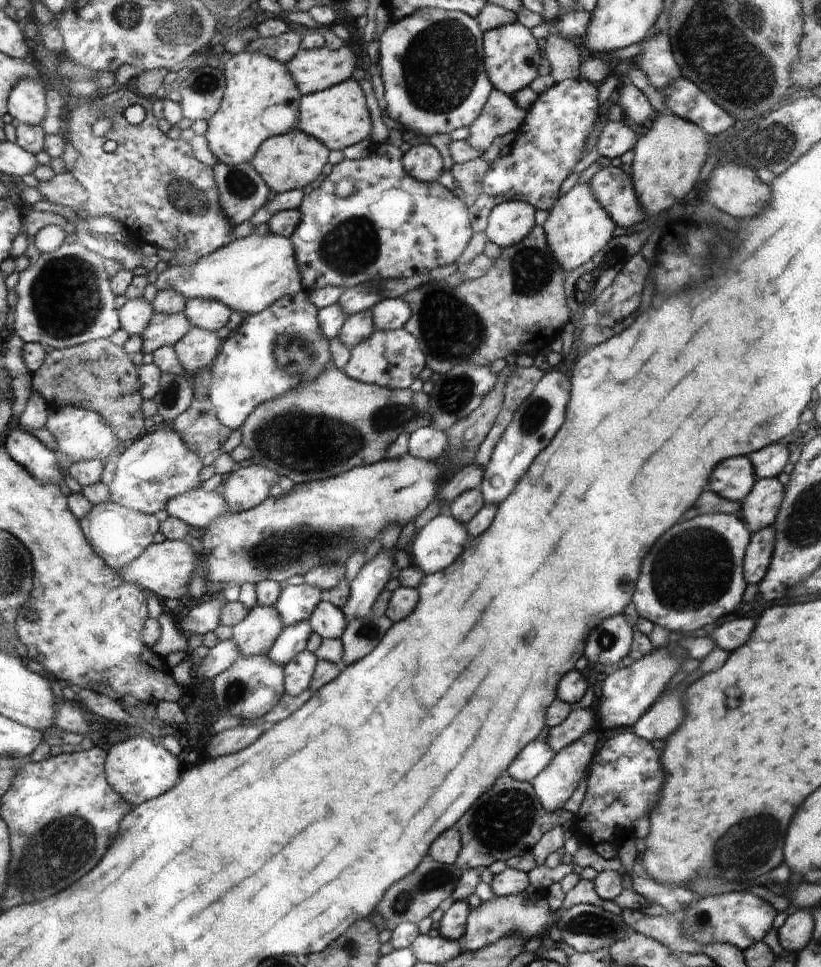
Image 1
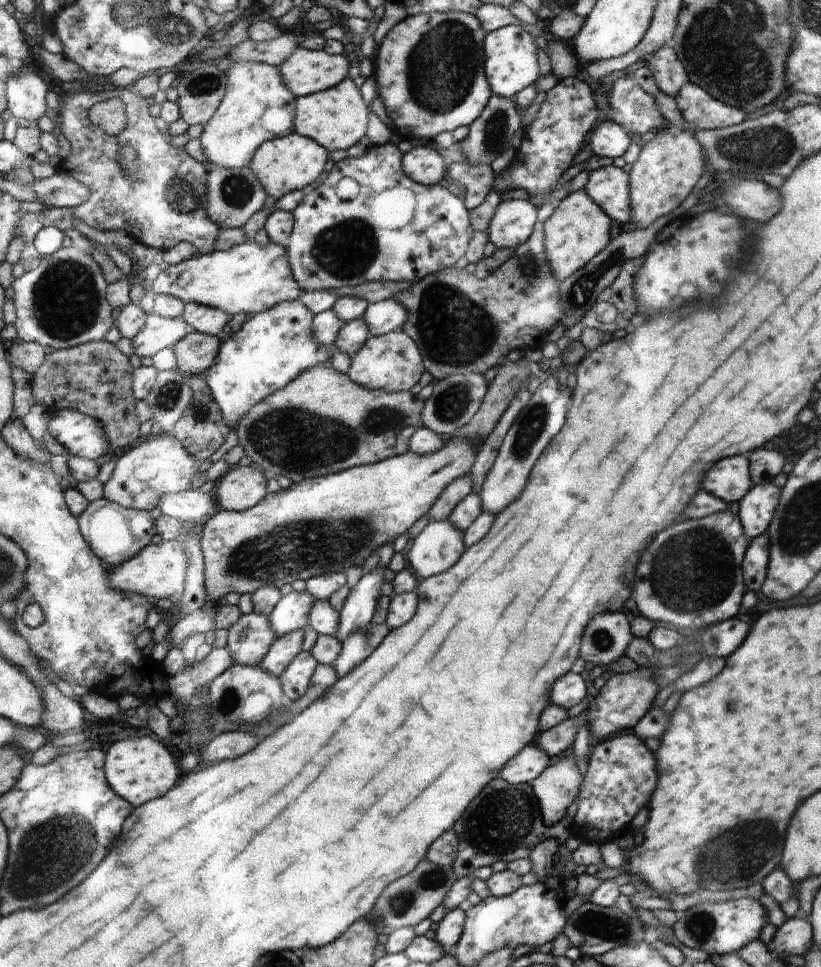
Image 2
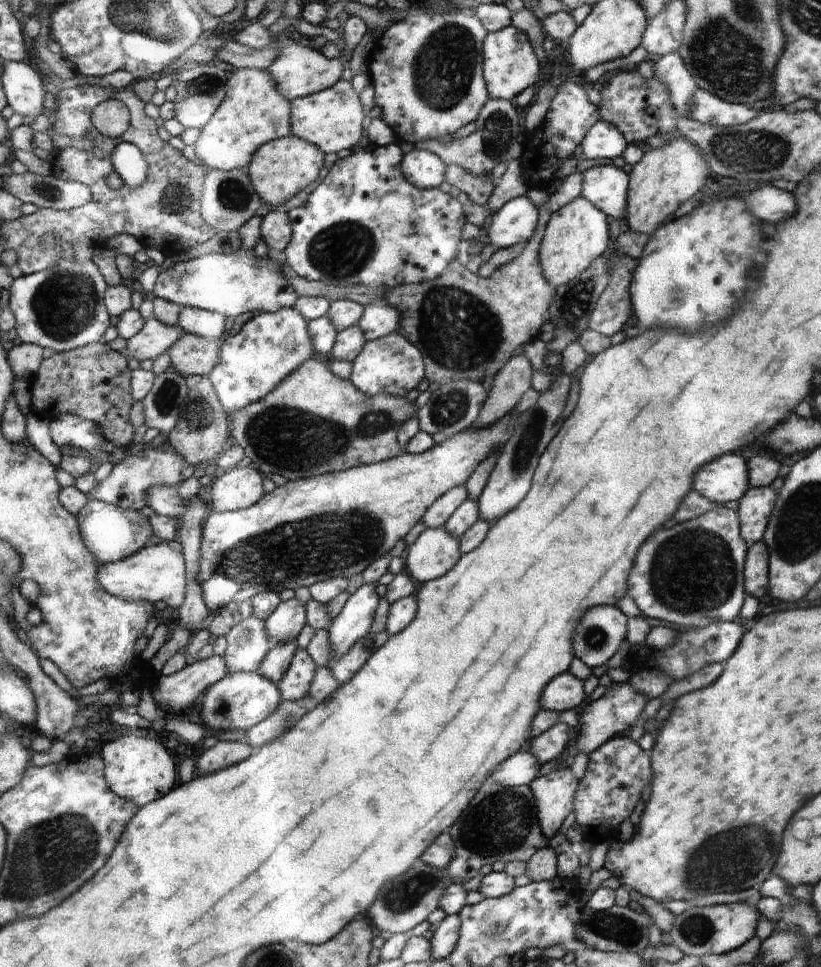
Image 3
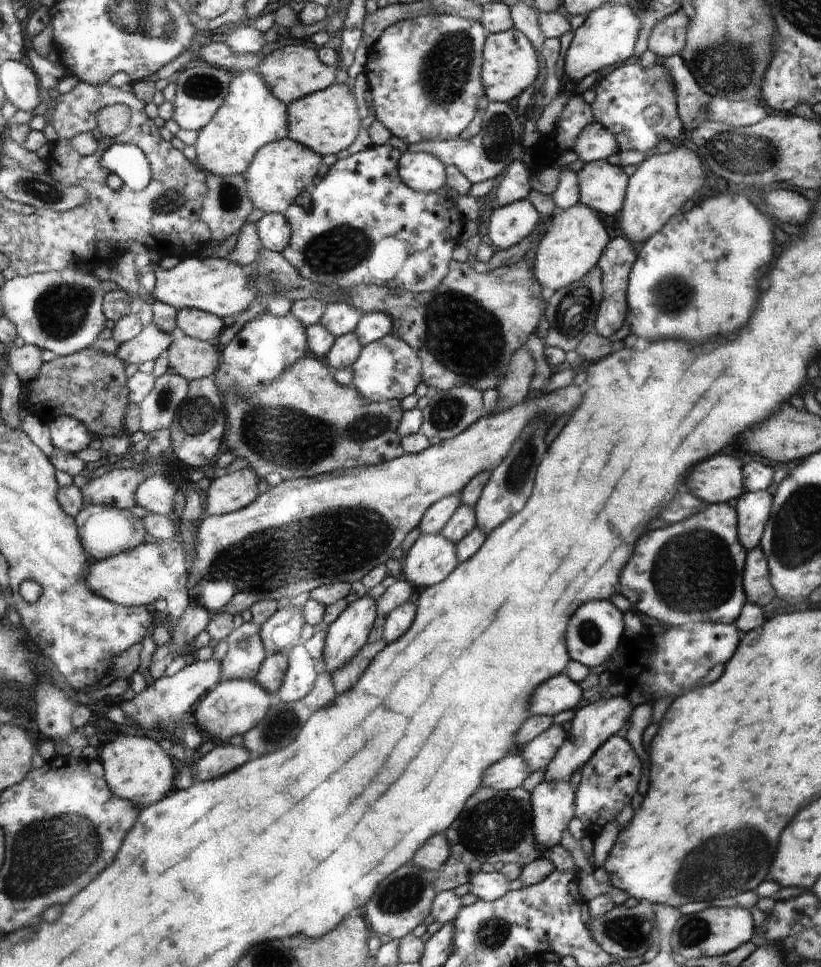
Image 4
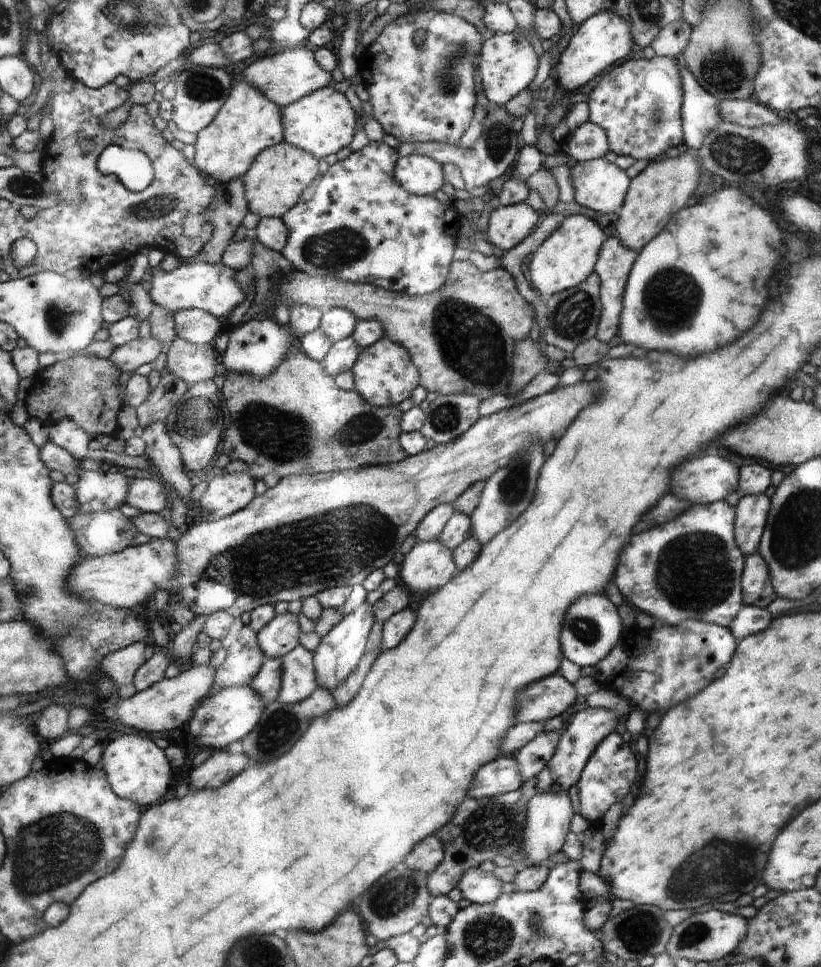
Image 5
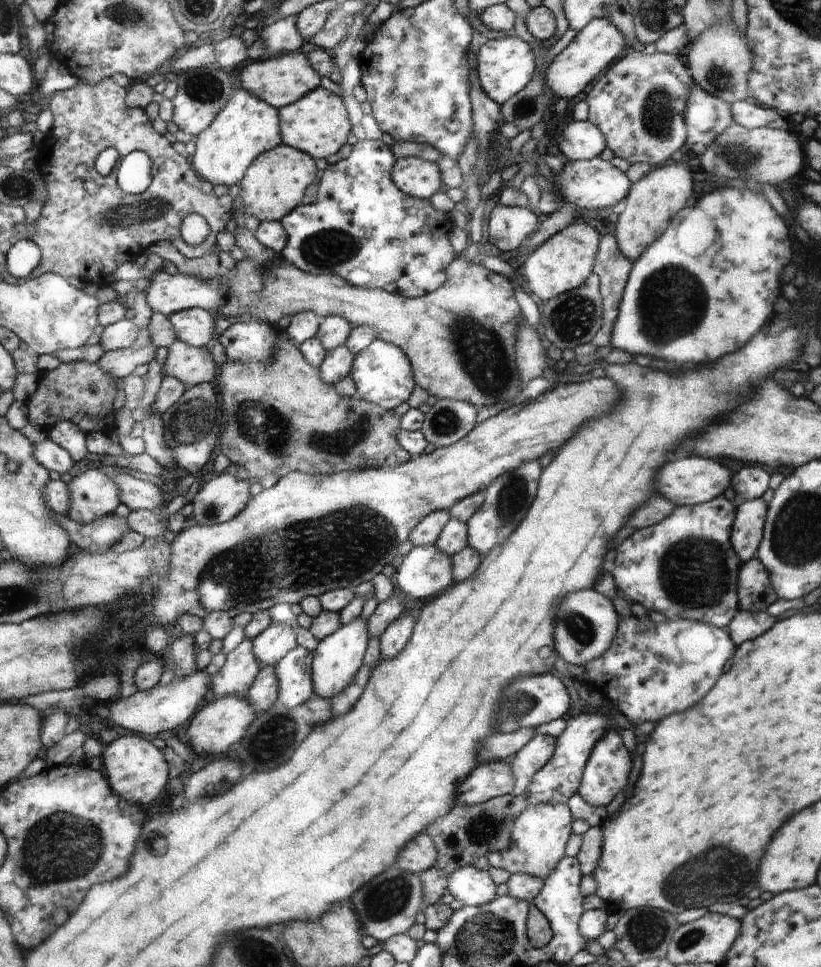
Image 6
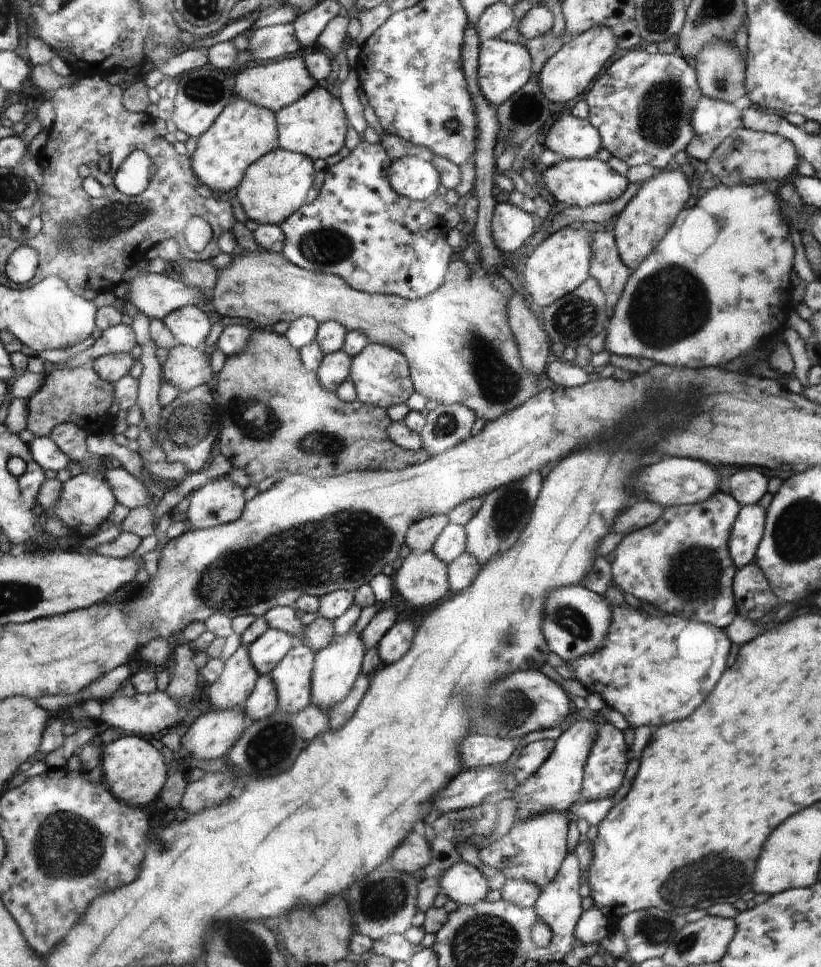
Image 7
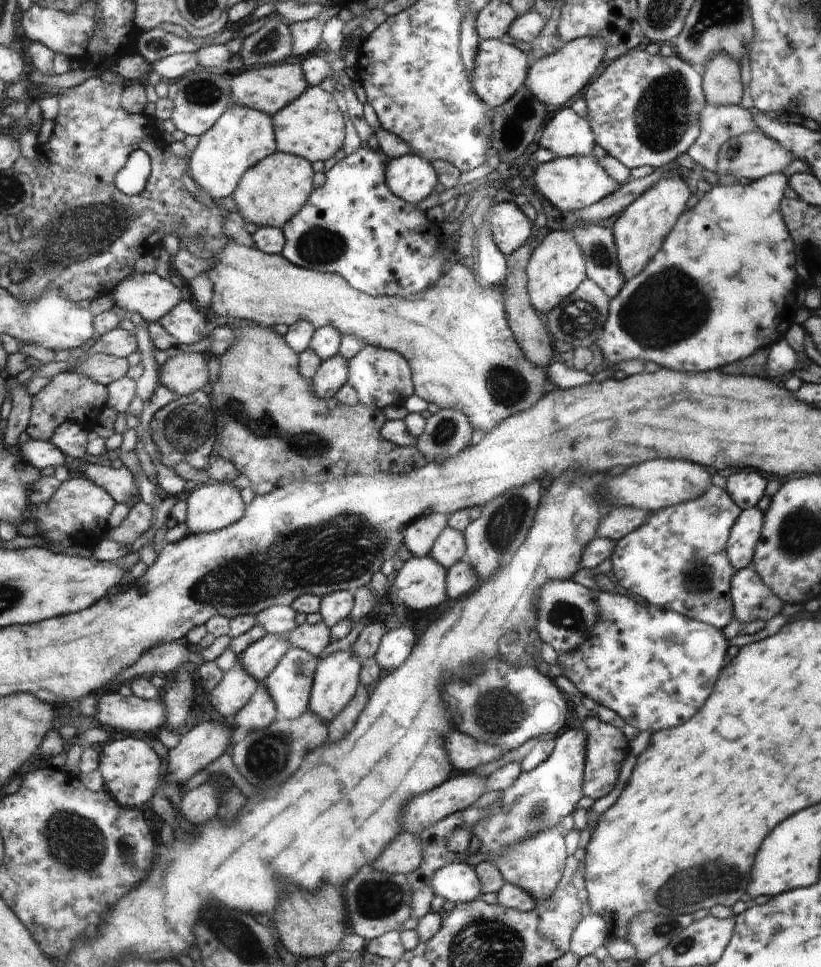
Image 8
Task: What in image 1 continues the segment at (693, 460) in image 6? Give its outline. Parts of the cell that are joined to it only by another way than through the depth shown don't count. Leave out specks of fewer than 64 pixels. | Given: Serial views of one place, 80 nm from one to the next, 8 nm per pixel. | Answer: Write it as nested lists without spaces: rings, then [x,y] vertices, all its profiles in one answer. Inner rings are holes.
[[[749,456],[726,460],[714,468],[714,480],[710,480],[710,491],[729,501],[741,502],[748,498],[756,486],[756,469]]]

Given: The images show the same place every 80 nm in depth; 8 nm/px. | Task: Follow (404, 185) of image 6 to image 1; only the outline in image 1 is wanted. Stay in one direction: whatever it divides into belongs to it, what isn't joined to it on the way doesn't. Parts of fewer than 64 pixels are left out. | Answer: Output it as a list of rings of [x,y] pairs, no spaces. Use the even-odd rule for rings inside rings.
[[[430,143],[419,144],[404,154],[404,170],[416,180],[434,183],[442,174],[442,158]]]

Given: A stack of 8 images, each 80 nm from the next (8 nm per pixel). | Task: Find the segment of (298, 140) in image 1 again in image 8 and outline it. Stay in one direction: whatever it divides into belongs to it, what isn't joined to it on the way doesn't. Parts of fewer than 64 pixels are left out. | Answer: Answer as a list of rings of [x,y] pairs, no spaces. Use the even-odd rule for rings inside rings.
[[[278,150],[262,159],[256,166],[249,168],[239,180],[232,198],[236,201],[245,223],[252,222],[258,227],[281,229],[293,218],[312,195],[312,163],[305,158],[283,153]]]

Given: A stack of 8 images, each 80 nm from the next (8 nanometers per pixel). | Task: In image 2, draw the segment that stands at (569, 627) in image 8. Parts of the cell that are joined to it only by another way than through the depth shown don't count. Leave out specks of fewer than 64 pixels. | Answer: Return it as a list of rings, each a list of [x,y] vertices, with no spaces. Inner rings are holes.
[[[606,612],[606,616],[598,616],[590,628],[586,628],[586,640],[582,640],[582,660],[588,665],[609,665],[626,654],[628,645],[634,636],[631,624],[623,612]]]

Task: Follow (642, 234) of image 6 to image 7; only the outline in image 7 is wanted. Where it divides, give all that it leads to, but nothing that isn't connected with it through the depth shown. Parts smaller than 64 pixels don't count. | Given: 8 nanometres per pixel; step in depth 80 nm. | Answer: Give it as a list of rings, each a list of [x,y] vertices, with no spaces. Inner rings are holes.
[[[656,171],[653,177],[641,183],[638,192],[617,216],[612,232],[620,258],[631,272],[636,271],[644,259],[656,248],[674,224],[680,211],[686,210],[687,205],[695,199],[694,188],[690,188],[690,180],[686,179],[686,172]]]

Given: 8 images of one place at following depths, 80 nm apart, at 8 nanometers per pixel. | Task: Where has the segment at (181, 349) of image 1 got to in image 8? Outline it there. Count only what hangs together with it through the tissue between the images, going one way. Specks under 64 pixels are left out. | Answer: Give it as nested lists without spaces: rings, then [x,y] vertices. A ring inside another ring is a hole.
[[[179,352],[168,357],[158,371],[159,384],[168,387],[177,396],[202,391],[204,386],[208,386],[208,366],[202,354]]]

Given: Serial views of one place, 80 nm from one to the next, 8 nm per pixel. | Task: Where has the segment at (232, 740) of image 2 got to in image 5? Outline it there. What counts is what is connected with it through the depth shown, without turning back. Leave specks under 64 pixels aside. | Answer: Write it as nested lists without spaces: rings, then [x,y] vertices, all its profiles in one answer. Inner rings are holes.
[[[228,749],[216,750],[212,756],[208,758],[198,768],[190,773],[189,782],[192,784],[190,789],[202,790],[202,788],[220,788],[224,786],[232,776],[240,774],[244,768],[248,766],[248,758],[244,754],[234,754]]]

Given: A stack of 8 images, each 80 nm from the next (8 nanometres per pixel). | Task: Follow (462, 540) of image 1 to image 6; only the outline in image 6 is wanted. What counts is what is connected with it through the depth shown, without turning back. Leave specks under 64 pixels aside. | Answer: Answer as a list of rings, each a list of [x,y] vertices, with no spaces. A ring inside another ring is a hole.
[[[434,545],[412,547],[403,555],[394,582],[409,599],[426,603],[455,582],[451,558]]]

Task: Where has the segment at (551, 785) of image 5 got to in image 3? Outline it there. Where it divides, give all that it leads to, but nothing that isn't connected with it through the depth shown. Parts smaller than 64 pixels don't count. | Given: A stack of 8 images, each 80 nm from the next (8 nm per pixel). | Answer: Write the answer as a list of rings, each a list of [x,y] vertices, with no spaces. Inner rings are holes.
[[[630,681],[627,683],[616,683],[610,688],[606,688],[602,698],[590,701],[578,714],[578,737],[574,740],[574,744],[567,748],[568,756],[561,763],[562,768],[569,768],[569,764],[572,763],[571,760],[573,761],[578,754],[589,756],[592,752],[601,748],[602,744],[613,739],[616,734],[620,734],[620,732],[624,732],[624,730],[634,726],[649,700],[650,698],[633,689]]]

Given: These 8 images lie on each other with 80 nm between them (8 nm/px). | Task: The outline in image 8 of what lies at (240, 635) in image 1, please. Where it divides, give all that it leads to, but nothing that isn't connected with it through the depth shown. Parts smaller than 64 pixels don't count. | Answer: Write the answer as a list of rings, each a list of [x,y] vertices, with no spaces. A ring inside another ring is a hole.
[[[237,656],[235,665],[223,674],[222,680],[210,692],[212,706],[229,720],[248,706],[260,684],[239,664],[239,658]]]

